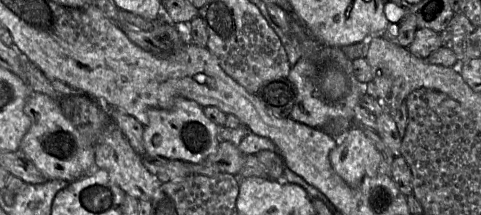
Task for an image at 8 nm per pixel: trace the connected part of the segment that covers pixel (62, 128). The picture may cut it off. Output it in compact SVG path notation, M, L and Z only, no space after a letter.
M30 92L24 107L30 127L19 146L46 180L65 180L68 183L87 175L94 169L94 146L77 130L51 97Z

